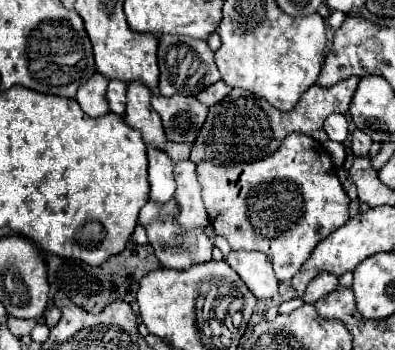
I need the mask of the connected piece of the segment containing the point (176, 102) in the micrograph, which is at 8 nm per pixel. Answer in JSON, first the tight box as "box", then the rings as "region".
{"box":[152,95,208,143],"region":[[[154,95],[152,107],[162,117],[168,141],[174,143],[192,143],[208,115],[206,105],[202,105],[196,97],[184,97],[184,95],[172,95],[172,97]]]}

